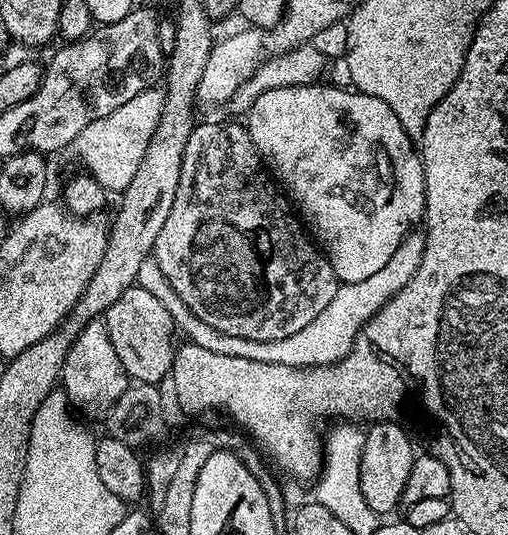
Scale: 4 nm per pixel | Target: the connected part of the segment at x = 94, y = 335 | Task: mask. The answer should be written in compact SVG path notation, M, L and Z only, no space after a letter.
M92 319L79 331L73 345L67 350L60 375L61 389L74 410L89 417L102 418L129 386L129 376L121 365L113 343L109 340L107 324L104 320Z

